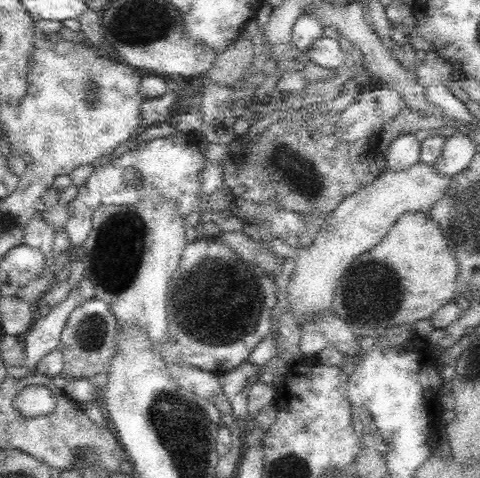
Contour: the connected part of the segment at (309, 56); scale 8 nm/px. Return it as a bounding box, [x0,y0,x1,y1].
[304,34,350,71]

